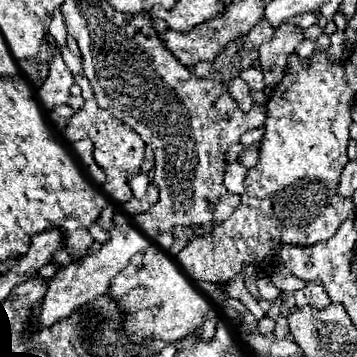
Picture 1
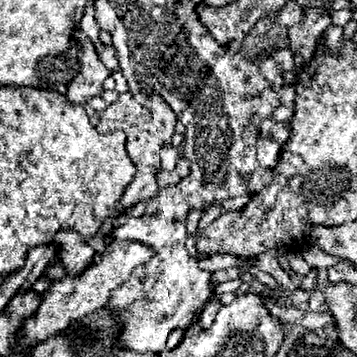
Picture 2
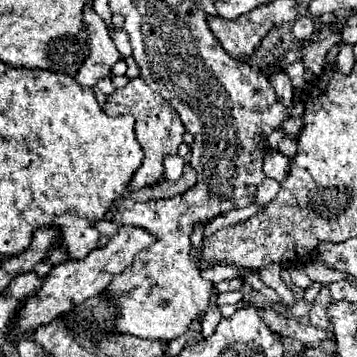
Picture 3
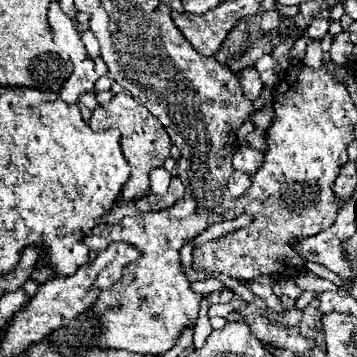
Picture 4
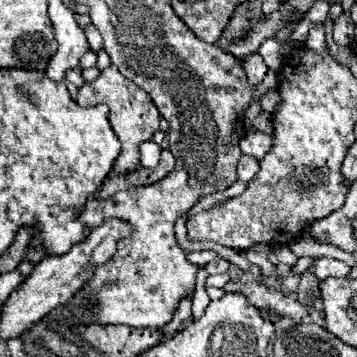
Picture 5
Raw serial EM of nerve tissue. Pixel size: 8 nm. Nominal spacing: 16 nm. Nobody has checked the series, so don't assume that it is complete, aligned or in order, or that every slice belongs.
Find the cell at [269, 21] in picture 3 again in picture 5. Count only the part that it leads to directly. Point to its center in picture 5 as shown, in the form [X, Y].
[206, 20]

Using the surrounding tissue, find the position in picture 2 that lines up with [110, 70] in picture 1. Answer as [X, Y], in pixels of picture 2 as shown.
[146, 64]

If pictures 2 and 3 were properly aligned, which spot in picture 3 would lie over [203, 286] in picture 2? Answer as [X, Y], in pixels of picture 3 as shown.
[204, 297]

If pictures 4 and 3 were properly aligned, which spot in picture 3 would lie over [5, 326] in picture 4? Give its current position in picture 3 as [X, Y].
[15, 309]

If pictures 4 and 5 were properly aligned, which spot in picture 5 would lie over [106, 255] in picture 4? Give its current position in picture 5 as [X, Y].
[100, 231]

